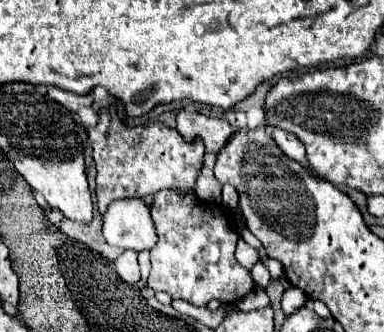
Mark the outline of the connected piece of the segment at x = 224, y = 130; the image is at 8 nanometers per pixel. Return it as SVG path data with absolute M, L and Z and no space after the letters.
M179 110L177 132L185 138L185 142L193 142L199 138L205 144L205 152L219 154L235 134L235 128L225 118L209 118L199 112Z

